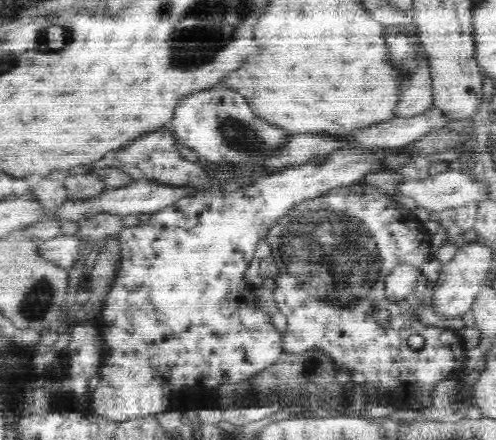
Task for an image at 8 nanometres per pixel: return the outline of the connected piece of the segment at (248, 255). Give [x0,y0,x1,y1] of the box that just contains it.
[90,145,428,422]

